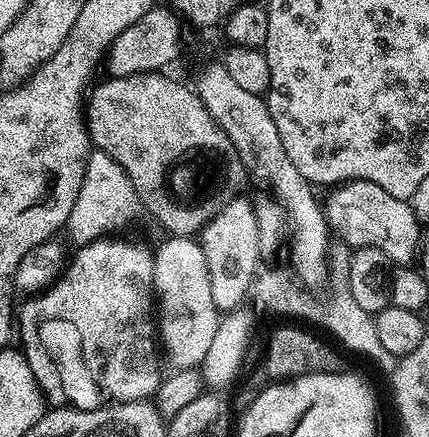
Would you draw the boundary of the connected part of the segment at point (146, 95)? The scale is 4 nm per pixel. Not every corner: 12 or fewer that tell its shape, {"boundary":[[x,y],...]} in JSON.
{"boundary":[[108,77],[85,102],[94,149],[140,207],[195,236],[241,166],[194,89]]}

